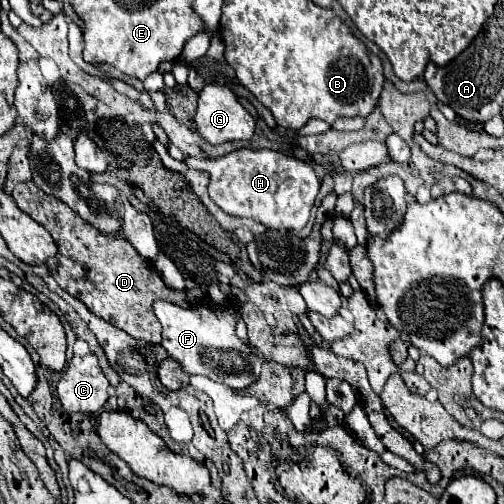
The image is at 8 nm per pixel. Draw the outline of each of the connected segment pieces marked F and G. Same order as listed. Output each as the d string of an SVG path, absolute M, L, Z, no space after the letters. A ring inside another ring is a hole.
M156 301L154 305L154 313L162 325L162 347L168 351L168 355L180 363L182 371L186 371L188 375L206 375L210 377L212 381L220 381L232 389L244 389L244 387L250 387L258 375L260 375L260 359L246 347L246 343L242 343L238 337L236 337L236 331L234 331L234 317L230 315L230 309L232 307L218 307L210 301L204 301L200 303L196 309L192 307L180 307L176 303L170 303L170 301Z
M206 85L198 97L198 109L194 115L198 133L210 145L222 145L228 141L250 141L254 135L254 119L252 115L240 105L238 97L222 85Z

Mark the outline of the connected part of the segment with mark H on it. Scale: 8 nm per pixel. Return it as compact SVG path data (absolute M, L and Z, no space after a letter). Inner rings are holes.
M238 149L220 159L188 157L184 163L190 169L210 173L208 193L220 209L236 217L254 219L268 229L304 229L320 189L320 181L310 161L300 161L272 149Z

